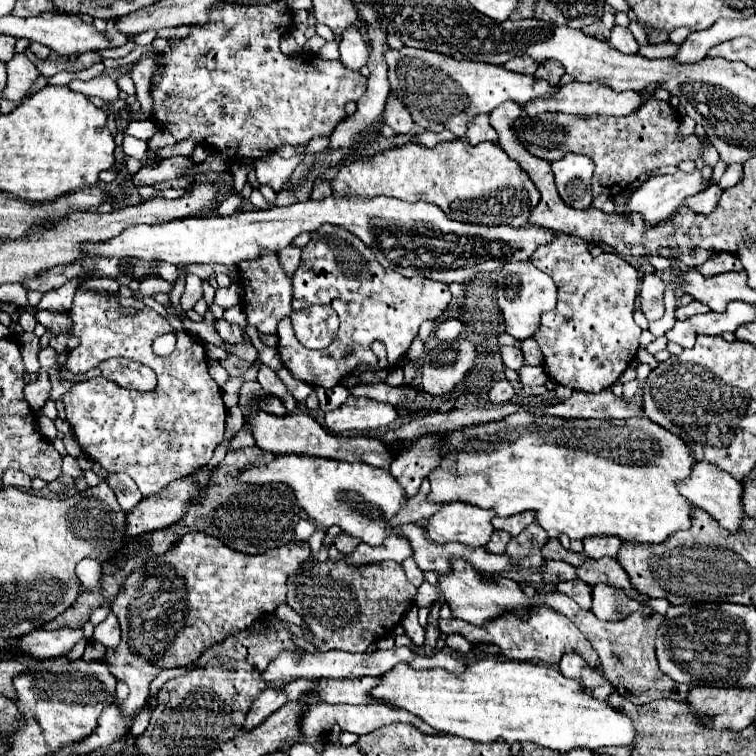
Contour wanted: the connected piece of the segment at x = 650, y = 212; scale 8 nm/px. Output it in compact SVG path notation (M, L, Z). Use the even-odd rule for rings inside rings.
M695 169L693 173L675 173L675 175L653 175L645 185L641 185L639 189L635 189L631 195L629 195L629 201L625 205L625 211L623 215L641 215L643 223L647 223L647 227L655 227L663 221L667 221L667 217L671 217L681 205L683 201L689 197L689 195L695 195L699 191L703 191L709 183L703 183L703 175Z

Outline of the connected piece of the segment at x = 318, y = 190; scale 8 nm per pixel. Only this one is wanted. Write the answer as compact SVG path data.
M319 181L313 185L313 193L311 193L311 199L313 201L321 201L323 197L331 195L331 187L329 187L329 181Z

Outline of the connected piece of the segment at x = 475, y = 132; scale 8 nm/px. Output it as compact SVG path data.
M477 115L475 119L469 121L467 139L469 139L471 145L479 145L479 143L485 143L485 141L497 143L497 133L495 133L495 129L489 125L489 117L487 117L487 115Z

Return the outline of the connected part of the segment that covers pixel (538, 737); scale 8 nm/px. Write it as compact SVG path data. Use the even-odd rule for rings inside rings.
M487 657L483 661L475 661L467 667L467 671L459 677L447 673L445 669L427 669L415 671L407 665L399 665L387 671L381 677L381 683L373 689L373 697L383 699L385 703L405 709L417 717L421 717L427 725L437 729L439 733L449 733L457 737L465 737L479 743L491 743L497 739L505 739L507 743L515 741L533 741L541 747L549 747L559 753L567 753L571 749L603 749L603 747L631 747L635 745L637 731L629 719L617 709L611 709L607 701L595 699L583 691L583 685L575 679L567 679L559 669L551 665L533 665L525 661L507 661L497 657Z

